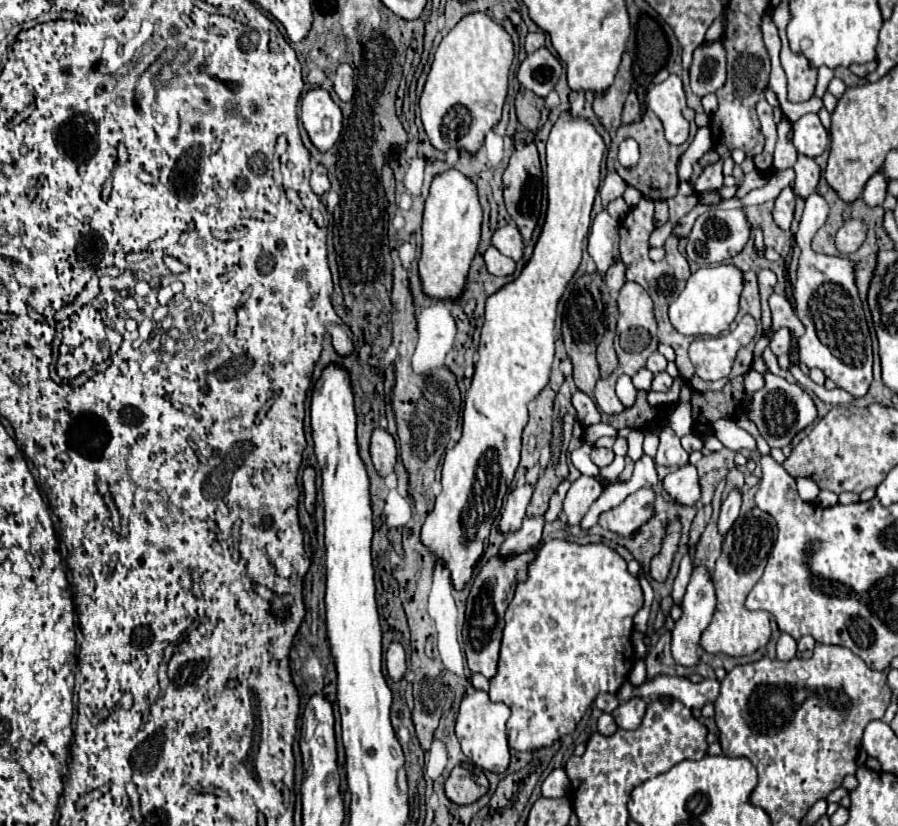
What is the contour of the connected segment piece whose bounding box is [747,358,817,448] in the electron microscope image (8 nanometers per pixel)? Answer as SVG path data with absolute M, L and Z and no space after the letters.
M755 358L753 368L757 368L759 372L765 374L765 386L753 394L753 404L751 404L751 410L747 412L747 416L757 424L759 432L763 434L763 438L767 440L767 444L771 448L785 448L785 446L789 446L791 438L797 432L807 428L817 418L817 408L813 404L813 398L799 384L789 384L785 378L769 374L765 370L761 358Z

